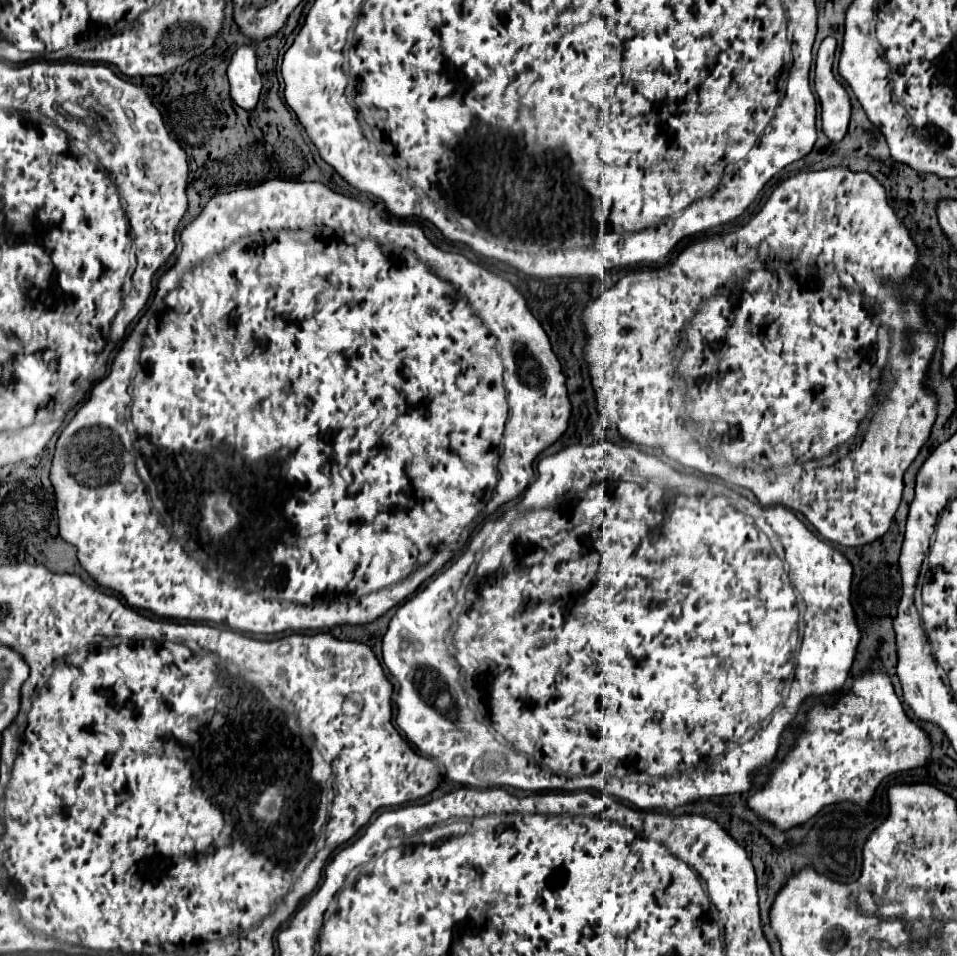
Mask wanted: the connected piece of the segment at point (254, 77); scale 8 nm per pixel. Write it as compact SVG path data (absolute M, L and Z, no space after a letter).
M243 44L227 66L231 98L243 110L253 110L261 96L261 76L255 68L255 44Z

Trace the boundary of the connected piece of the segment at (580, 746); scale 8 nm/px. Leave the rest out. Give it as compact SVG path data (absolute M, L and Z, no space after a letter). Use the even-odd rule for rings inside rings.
M599 438L589 446L569 446L545 456L539 460L537 470L539 478L527 488L521 500L507 508L499 519L485 522L469 548L437 572L425 588L401 604L391 618L389 630L383 636L383 662L399 682L395 698L397 726L419 752L443 762L449 780L473 788L513 786L529 792L595 788L645 810L675 810L701 798L749 792L753 774L771 762L761 762L753 770L751 758L731 758L729 742L737 742L747 730L765 727L757 730L745 744L755 744L757 754L777 754L783 732L795 724L803 702L809 696L839 692L849 678L861 640L857 616L851 606L851 562L839 550L819 540L791 510L783 506L761 507L733 490L723 489L716 480L677 472L635 446L619 446ZM543 502L551 506L539 508L537 504ZM478 585L477 598L470 602L467 593ZM780 711L770 722L773 713Z

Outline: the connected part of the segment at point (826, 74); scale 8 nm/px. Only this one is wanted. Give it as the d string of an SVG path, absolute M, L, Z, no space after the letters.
M827 36L817 52L817 68L815 68L815 90L821 100L821 118L823 132L831 142L841 142L851 116L851 102L843 88L843 84L833 76L833 60L835 60L837 42L833 36Z

